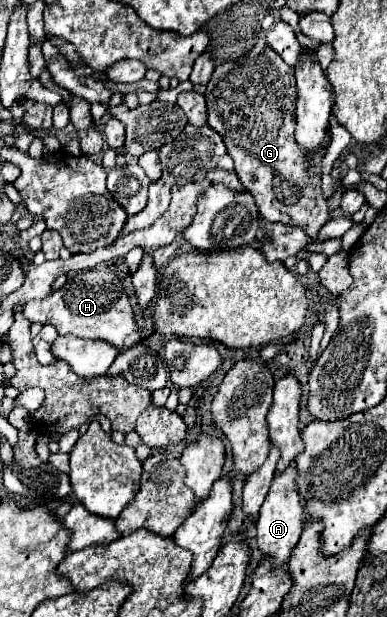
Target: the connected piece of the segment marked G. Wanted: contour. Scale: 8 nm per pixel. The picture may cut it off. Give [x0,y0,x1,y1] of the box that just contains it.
[207,39,329,235]

